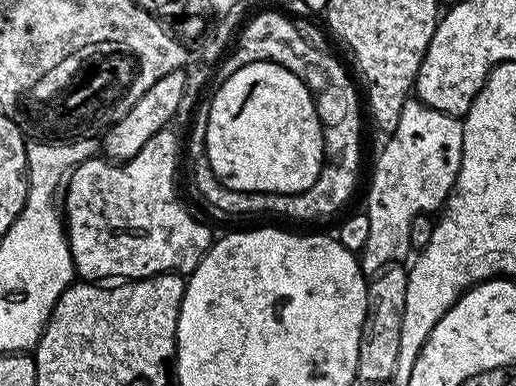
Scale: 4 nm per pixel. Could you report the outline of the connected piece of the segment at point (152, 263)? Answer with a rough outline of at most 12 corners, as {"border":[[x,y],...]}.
{"border":[[182,142],[66,179],[83,281],[187,276],[211,234],[176,195]]}

